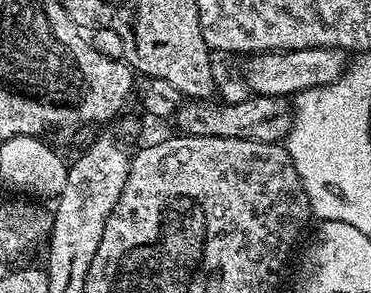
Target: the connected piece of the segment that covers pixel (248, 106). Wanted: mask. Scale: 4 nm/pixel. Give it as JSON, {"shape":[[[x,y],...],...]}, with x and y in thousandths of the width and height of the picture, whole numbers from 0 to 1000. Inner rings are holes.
{"shape":[[[725,321],[671,328],[650,352],[631,355],[596,355],[582,341],[507,341],[485,362],[469,416],[488,430],[496,457],[620,464],[755,491],[774,474],[787,430],[787,365],[774,331],[741,334]]]}

